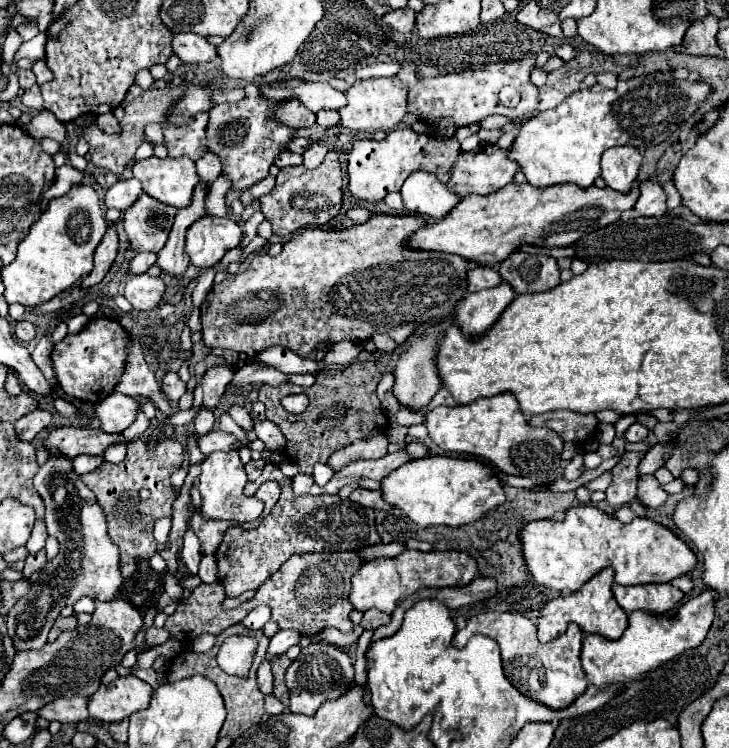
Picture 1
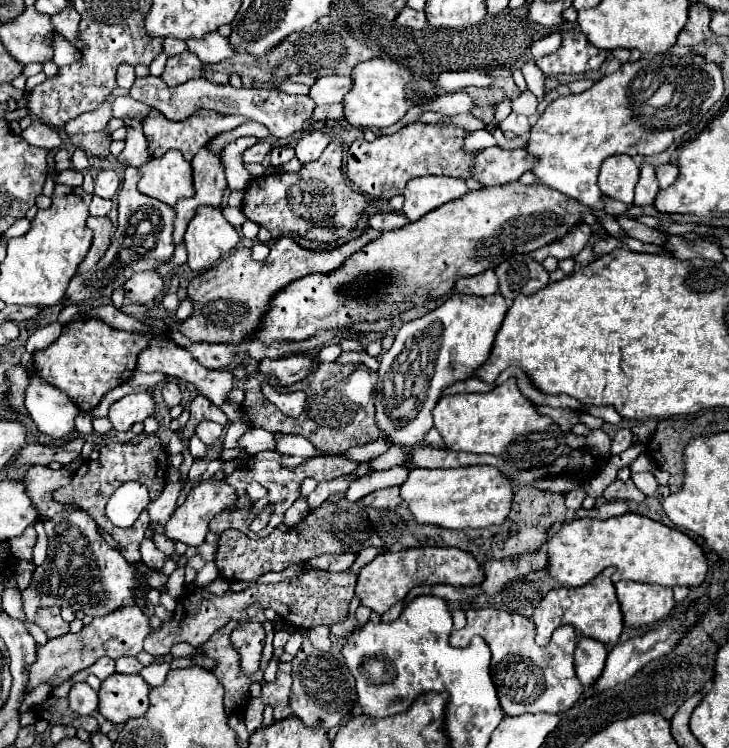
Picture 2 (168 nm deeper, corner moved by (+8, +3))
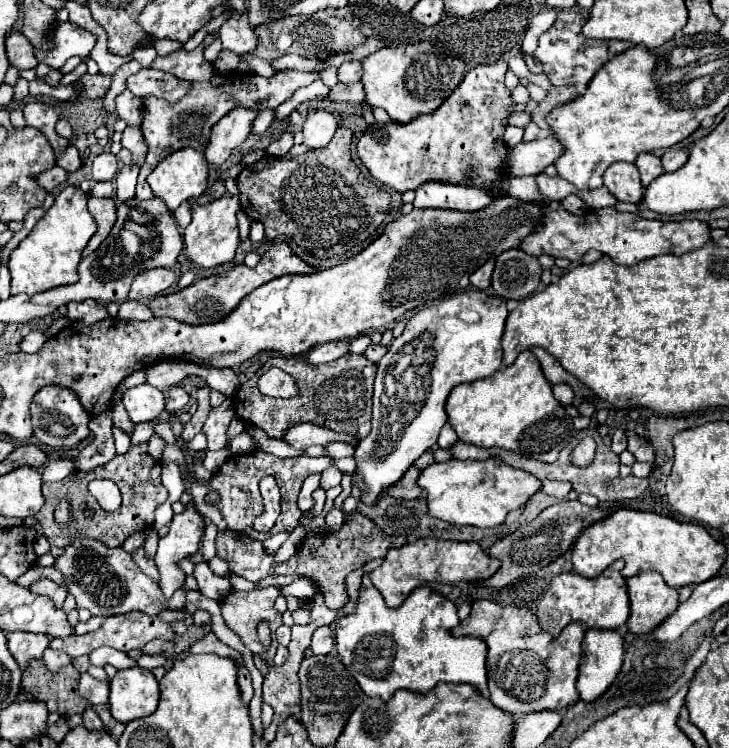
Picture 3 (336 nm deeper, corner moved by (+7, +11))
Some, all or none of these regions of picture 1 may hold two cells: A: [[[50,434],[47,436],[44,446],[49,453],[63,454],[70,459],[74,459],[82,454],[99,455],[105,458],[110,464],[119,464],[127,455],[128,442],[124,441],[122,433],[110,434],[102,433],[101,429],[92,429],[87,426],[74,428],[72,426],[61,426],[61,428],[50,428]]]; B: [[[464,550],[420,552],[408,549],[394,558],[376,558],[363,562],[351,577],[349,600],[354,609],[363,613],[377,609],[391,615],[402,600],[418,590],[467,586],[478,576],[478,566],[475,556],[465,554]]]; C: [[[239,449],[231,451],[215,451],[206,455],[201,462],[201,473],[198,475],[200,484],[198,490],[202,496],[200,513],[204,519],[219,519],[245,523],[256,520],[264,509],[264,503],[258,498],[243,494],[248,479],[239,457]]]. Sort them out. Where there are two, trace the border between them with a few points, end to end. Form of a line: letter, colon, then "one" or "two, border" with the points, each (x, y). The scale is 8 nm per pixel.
A: two, border (125, 441), (119, 441), (110, 446), (102, 454), (103, 456)
B: one
C: one

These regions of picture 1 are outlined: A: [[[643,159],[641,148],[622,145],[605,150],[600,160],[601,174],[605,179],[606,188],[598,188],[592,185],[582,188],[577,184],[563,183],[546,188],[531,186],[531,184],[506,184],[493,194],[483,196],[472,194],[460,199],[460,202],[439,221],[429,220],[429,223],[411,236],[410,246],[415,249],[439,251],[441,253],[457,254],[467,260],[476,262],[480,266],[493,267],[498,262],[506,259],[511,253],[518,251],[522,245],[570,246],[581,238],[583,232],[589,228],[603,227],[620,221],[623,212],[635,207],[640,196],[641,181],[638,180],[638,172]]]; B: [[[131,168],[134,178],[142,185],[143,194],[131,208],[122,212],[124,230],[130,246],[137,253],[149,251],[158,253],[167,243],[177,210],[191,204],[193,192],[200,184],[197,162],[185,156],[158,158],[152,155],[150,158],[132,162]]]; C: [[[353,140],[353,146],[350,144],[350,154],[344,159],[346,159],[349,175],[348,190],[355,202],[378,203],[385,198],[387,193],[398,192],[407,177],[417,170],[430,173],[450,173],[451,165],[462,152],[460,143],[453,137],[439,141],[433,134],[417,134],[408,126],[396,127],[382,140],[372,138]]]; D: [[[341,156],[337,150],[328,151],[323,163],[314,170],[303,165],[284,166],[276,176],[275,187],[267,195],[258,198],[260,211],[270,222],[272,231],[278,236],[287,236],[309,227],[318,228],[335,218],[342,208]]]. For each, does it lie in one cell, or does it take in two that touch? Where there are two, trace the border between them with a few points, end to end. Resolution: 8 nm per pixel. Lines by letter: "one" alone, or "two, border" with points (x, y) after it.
A: two, border (637, 180), (627, 191), (619, 191), (607, 187)
B: two, border (143, 193), (147, 193), (152, 198), (172, 205), (177, 209)
C: one
D: one

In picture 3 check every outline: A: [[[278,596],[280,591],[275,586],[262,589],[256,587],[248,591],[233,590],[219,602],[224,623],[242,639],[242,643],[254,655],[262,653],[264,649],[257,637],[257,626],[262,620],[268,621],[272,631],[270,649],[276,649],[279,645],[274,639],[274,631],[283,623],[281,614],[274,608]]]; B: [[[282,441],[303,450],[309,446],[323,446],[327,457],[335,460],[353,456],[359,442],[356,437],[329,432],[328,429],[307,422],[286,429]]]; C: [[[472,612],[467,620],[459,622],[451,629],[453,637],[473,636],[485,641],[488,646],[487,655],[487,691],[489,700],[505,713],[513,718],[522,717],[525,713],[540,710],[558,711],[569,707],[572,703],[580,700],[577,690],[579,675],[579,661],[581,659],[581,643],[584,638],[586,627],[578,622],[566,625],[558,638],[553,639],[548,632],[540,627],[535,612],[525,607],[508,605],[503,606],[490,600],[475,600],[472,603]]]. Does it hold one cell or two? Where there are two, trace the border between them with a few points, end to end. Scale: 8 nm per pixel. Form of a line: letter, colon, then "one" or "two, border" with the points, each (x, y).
A: one
B: two, border (356, 445), (351, 442), (331, 440), (323, 446)
C: one

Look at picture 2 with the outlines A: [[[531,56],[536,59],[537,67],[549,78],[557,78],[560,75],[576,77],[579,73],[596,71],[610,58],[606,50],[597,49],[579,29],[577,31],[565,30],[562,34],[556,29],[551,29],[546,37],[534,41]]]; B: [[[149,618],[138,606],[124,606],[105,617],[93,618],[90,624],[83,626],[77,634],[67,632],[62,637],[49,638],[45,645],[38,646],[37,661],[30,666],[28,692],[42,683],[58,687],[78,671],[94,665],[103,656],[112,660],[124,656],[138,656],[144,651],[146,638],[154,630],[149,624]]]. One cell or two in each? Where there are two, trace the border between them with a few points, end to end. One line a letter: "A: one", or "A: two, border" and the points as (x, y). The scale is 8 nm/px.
A: two, border (562, 34), (559, 46), (554, 51), (543, 54), (536, 60)
B: one

